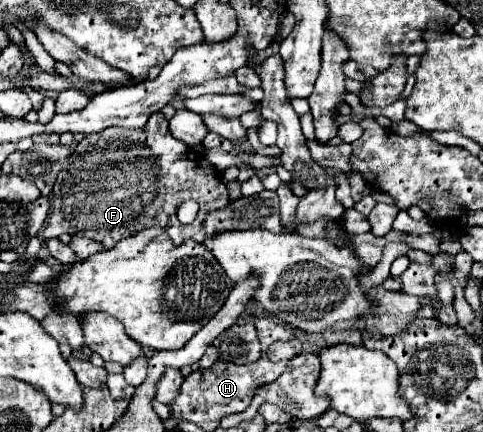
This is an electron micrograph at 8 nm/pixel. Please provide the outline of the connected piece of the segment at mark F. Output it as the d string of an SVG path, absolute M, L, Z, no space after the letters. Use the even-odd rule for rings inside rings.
M157 112L141 130L125 130L123 134L85 136L67 160L67 166L57 174L51 200L53 210L43 230L43 236L61 236L67 232L71 236L87 236L99 240L105 248L113 248L121 238L133 236L135 232L151 226L165 228L173 244L183 244L185 240L203 242L205 232L201 230L201 222L205 218L205 212L227 206L229 190L221 182L221 176L215 170L215 166L205 158L205 154L199 154L181 144L177 138L173 138L173 134L169 132L169 120L161 112ZM185 200L195 200L199 204L199 216L193 224L181 224L177 220L177 208Z

